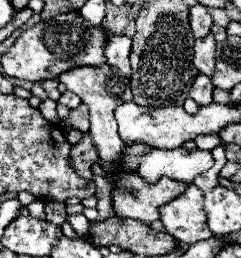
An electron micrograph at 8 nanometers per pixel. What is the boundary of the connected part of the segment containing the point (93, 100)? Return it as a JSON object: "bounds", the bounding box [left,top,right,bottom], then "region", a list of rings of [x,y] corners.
{"bounds":[59,64,131,174],"region":[[[109,64],[101,66],[101,68],[91,68],[91,66],[85,66],[85,68],[73,68],[69,72],[63,72],[59,76],[59,80],[67,86],[67,90],[75,92],[83,104],[89,106],[89,132],[91,132],[91,138],[99,150],[99,164],[109,172],[113,174],[115,172],[115,166],[121,162],[121,150],[123,150],[123,142],[119,140],[119,134],[117,134],[117,122],[113,118],[113,112],[119,104],[123,102],[129,102],[131,100],[131,88],[129,88],[129,78],[121,76],[117,70],[113,70]]]}

